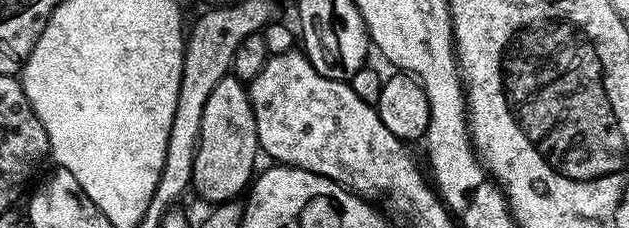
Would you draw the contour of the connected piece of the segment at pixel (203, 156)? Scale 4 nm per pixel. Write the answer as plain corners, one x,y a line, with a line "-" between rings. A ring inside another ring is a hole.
227,76
214,85
202,110
198,148
194,156
191,189
208,204
239,199
247,191
256,166
260,141
256,135
254,112
248,99
248,87
235,76
-
256,166
256,167
255,167
-
253,169
253,170
252,170

